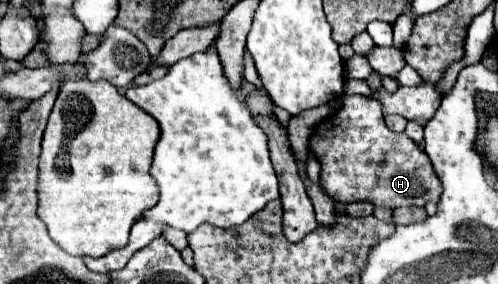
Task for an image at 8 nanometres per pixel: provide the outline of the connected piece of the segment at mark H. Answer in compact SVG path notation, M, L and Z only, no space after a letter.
M343 96L343 108L337 110L333 116L325 118L323 122L319 122L311 136L309 136L309 152L317 158L317 162L321 164L321 188L323 192L327 192L327 196L331 196L335 202L371 202L373 206L379 206L379 208L387 208L387 210L395 210L395 208L403 208L403 206L425 206L427 202L439 202L441 198L441 192L443 192L443 186L441 186L441 180L437 178L435 170L433 170L433 164L429 160L429 156L425 154L425 150L421 150L407 134L395 134L391 132L385 122L383 122L383 112L381 112L381 104L373 98L365 98L365 96Z

